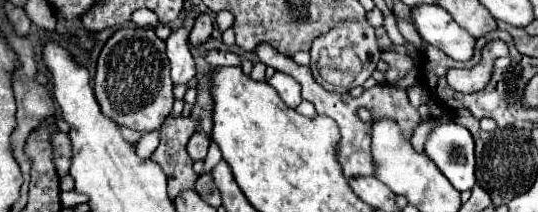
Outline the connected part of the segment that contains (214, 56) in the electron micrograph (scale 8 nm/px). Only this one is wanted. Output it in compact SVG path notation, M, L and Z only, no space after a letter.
M210 49L204 51L204 59L210 65L240 65L240 59L234 53L228 51L220 51L220 49Z

